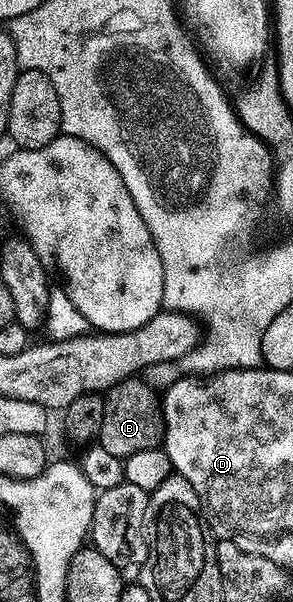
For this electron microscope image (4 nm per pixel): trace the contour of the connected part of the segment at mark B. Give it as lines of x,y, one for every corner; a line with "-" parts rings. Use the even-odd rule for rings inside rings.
129,379
111,386
105,394
104,423
100,423
97,444
108,451
108,455
126,458
136,455
136,451
159,448
164,437
160,397
142,379

